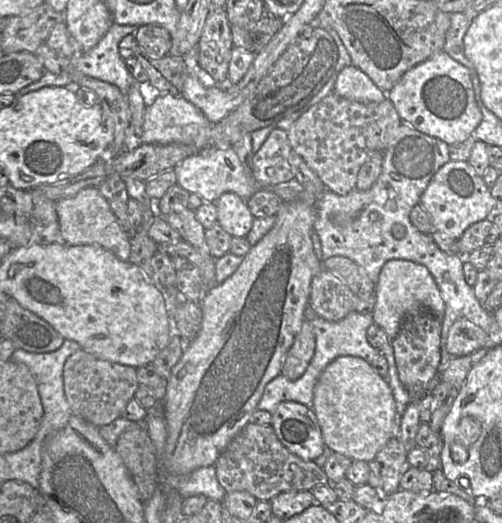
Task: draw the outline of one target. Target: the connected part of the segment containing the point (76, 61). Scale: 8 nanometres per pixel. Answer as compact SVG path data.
M113 22L107 31L107 33L101 38L101 40L90 50L77 53L71 59L71 71L64 72L62 74L54 74L50 71L46 71L44 75L38 80L27 87L21 89L16 97L28 93L30 91L38 90L46 86L65 86L73 87L79 86L78 80L82 77L91 77L98 80L108 82L117 86L122 92L128 93L129 88L136 82L130 71L128 70L125 60L119 53L120 41L129 34L134 34L137 27L129 25L119 25Z

